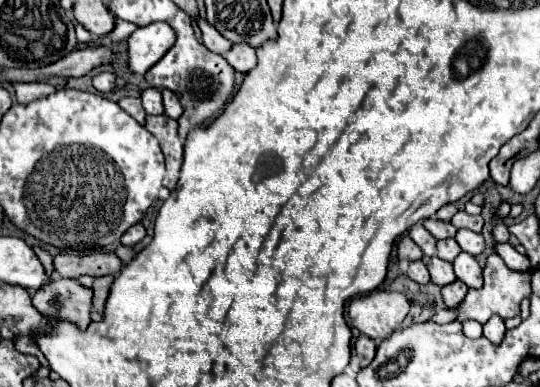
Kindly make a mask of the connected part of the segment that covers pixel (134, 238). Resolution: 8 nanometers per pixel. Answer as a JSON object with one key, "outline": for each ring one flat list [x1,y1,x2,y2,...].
{"outline":[[134,224,134,226,132,226,130,230,126,230,126,234,122,236,122,244,124,244,124,246,134,246,134,244,138,244,144,236,146,236,144,226,142,226,142,224]]}

